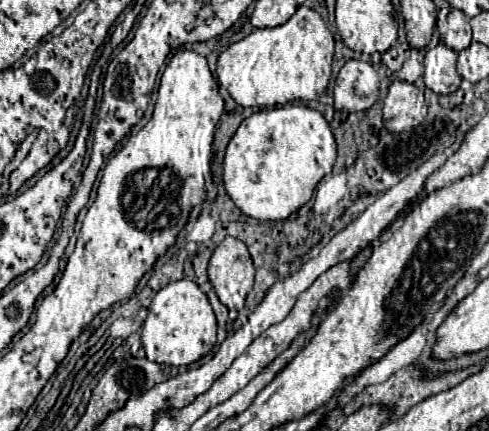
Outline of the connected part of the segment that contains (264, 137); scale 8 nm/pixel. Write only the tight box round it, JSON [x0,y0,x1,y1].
[223,105,335,221]

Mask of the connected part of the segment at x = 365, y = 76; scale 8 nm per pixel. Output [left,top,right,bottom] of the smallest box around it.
[335,61,379,111]

